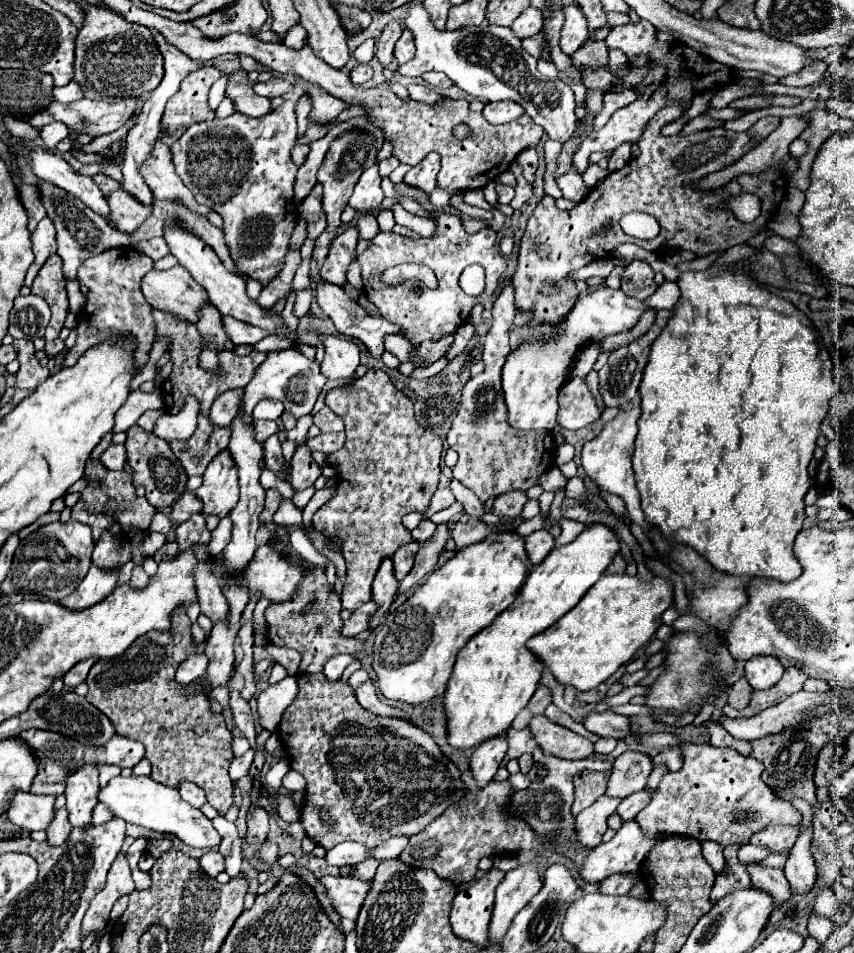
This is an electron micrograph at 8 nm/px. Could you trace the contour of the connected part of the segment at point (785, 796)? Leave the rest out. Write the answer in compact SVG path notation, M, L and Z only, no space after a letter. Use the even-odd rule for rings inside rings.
M784 728L778 734L764 736L760 740L750 740L752 752L750 756L760 760L764 764L762 780L774 790L774 794L786 802L792 802L794 798L802 798L812 806L812 814L820 810L818 798L816 798L816 786L814 786L814 770L816 770L816 760L820 750L828 744L830 736L822 730L794 730L794 728Z

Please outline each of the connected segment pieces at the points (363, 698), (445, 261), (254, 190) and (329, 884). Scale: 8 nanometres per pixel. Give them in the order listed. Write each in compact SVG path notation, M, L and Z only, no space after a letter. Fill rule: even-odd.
M368 680L366 684L362 684L354 694L356 694L360 706L366 708L366 710L372 712L372 714L378 714L378 716L392 716L392 718L408 720L408 712L406 712L406 710L388 706L388 704L384 704L384 702L378 698L378 692L376 692L376 686L374 686L372 680Z
M382 178L382 190L386 196L396 198L404 210L408 210L414 216L420 218L428 218L436 224L436 230L432 236L428 238L408 238L402 234L394 234L394 232L380 232L370 248L366 248L356 260L362 268L362 282L364 282L364 292L366 298L376 304L376 308L380 310L380 314L388 320L394 322L396 326L404 328L404 336L408 340L440 340L446 338L450 334L454 334L460 324L464 324L470 316L470 310L474 308L476 302L484 302L488 300L494 290L500 284L502 274L506 272L506 256L502 256L496 250L496 232L488 226L484 226L480 232L476 234L468 234L464 228L464 222L458 214L454 212L428 212L422 208L422 204L416 198L410 196L400 196L400 192L396 190L396 184L392 184L390 178ZM402 262L414 262L414 264L424 264L430 270L434 270L436 278L438 278L438 288L436 290L426 290L426 292L408 292L408 296L402 296L398 288L386 288L384 284L380 284L380 274L396 264ZM468 264L482 264L486 270L486 288L480 296L468 296L464 294L464 290L458 286L458 276L462 274L462 270Z
M296 84L292 92L284 94L284 104L278 106L274 112L262 118L248 118L240 112L224 120L210 120L192 124L174 144L172 156L176 164L176 174L184 180L184 184L194 192L194 198L200 204L210 206L224 218L224 234L226 244L230 248L230 256L240 272L250 278L260 280L264 286L282 270L284 256L288 252L288 242L292 228L298 220L296 204L294 204L294 178L296 178L296 164L292 162L292 148L296 146L296 116L294 104L304 94L302 86Z
M322 876L322 884L328 888L332 904L336 906L340 916L356 922L356 916L360 914L364 896L368 896L368 888L372 886L372 882L358 880L354 876L348 876L348 878Z

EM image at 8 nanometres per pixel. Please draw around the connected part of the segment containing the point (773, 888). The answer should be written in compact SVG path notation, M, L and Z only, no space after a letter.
M750 862L746 864L746 868L748 868L752 884L772 894L776 904L782 904L784 900L790 898L790 886L782 868L764 868L760 862Z

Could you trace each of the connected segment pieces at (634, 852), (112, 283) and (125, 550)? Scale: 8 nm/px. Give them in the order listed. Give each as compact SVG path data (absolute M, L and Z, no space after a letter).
M626 820L610 842L598 844L588 854L580 876L586 882L602 882L616 872L636 872L648 856L650 848L662 840L664 838L644 836L636 820Z
M112 248L104 250L98 256L88 258L80 270L78 270L78 282L88 286L88 302L84 308L84 320L78 320L78 340L68 350L64 358L64 366L76 364L76 360L94 344L114 340L116 334L132 334L138 342L136 350L136 366L142 370L142 366L148 362L148 352L154 342L154 318L150 314L150 304L144 300L144 294L140 292L140 280L146 272L152 270L152 260L140 252L134 252L132 248Z
M104 532L104 536L100 536L92 552L92 562L100 568L116 568L126 564L130 558L132 558L130 540L116 540L112 532Z

